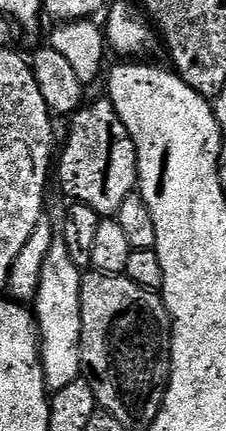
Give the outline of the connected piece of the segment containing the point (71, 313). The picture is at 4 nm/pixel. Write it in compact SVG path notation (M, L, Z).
M57 244L49 258L39 297L33 303L41 331L41 352L44 357L44 371L52 389L69 386L79 375L81 368L81 337L83 314L81 311L81 271L71 261L67 248Z

